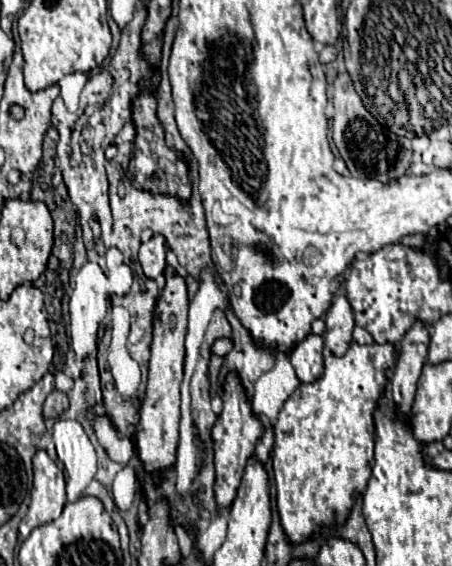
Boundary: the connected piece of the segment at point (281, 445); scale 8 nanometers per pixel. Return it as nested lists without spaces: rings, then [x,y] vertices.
[[[351,343],[349,351],[341,357],[331,355],[329,351],[325,351],[325,373],[319,381],[311,383],[311,385],[299,385],[293,395],[285,401],[283,409],[279,411],[279,419],[273,425],[273,435],[275,435],[275,445],[273,445],[273,475],[275,475],[275,487],[277,487],[277,509],[281,515],[281,525],[287,533],[287,539],[291,543],[301,543],[305,539],[309,539],[311,535],[315,535],[319,531],[319,525],[333,525],[333,523],[343,523],[351,511],[351,507],[355,505],[355,501],[359,499],[359,495],[367,489],[367,483],[371,479],[371,469],[373,469],[373,447],[375,447],[375,411],[379,407],[379,399],[383,397],[383,391],[389,383],[389,373],[397,363],[397,349],[393,343],[373,343],[373,345],[359,345],[359,343]]]

